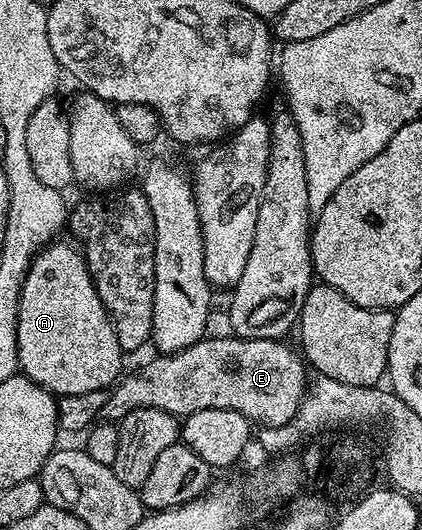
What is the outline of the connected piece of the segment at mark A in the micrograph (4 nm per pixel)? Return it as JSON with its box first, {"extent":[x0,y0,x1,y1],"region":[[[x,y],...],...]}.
{"extent":[17,243,123,398],"region":[[[57,243],[46,244],[33,257],[21,287],[17,311],[17,366],[20,375],[57,398],[105,392],[117,384],[123,372],[119,338],[96,292],[85,257],[72,243]]]}

